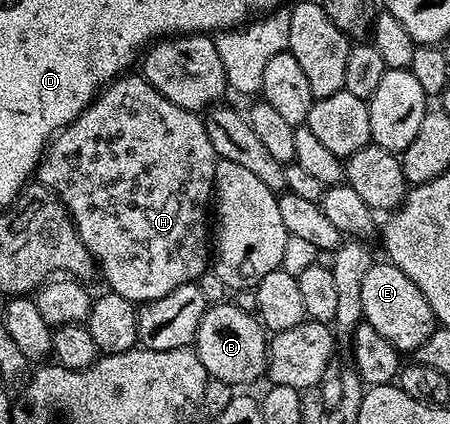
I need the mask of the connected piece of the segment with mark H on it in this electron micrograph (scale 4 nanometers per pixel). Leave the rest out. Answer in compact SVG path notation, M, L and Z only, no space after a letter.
M123 74L117 80L109 81L95 96L94 101L46 145L46 150L42 153L42 161L39 162L36 169L36 180L45 188L52 189L62 201L84 246L94 256L97 271L100 276L102 272L103 278L106 279L105 287L109 291L134 301L135 305L141 306L172 294L172 290L176 290L180 286L195 283L208 271L212 248L211 245L210 248L206 245L206 211L209 208L211 211L212 208L216 157L212 142L208 142L206 121L199 113L184 110L180 106L176 106L176 102L168 102L168 98L164 98L164 94L157 92L141 75L130 75L134 74Z

